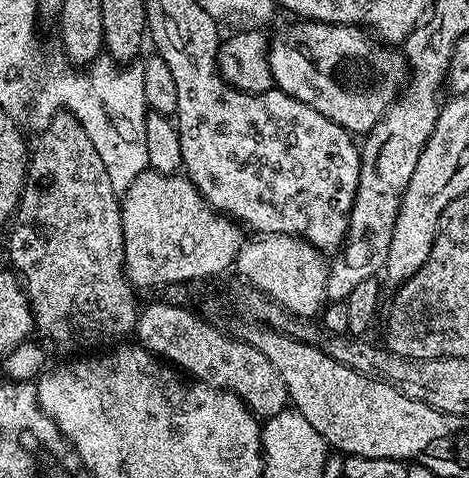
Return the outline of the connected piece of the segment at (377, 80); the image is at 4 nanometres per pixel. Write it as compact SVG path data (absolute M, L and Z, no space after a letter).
M306 20L298 25L296 30L270 39L267 59L275 81L274 89L301 100L301 104L309 104L309 108L317 108L321 116L341 124L352 135L366 135L395 103L399 91L403 89L408 73L407 59L402 53L395 51L394 54L390 45L380 44L370 33L357 26L330 26L327 22Z

